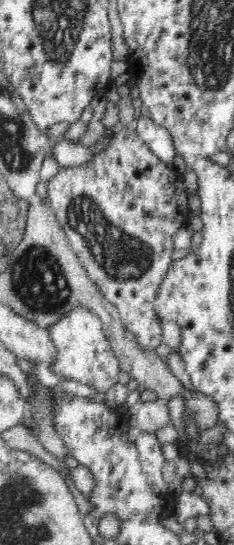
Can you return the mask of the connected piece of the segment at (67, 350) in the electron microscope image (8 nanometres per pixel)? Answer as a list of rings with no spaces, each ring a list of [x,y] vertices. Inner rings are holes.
[[[75,307],[47,329],[56,348],[56,355],[50,366],[55,376],[77,380],[104,393],[119,382],[120,362],[109,345],[104,324],[95,312],[87,307]]]

